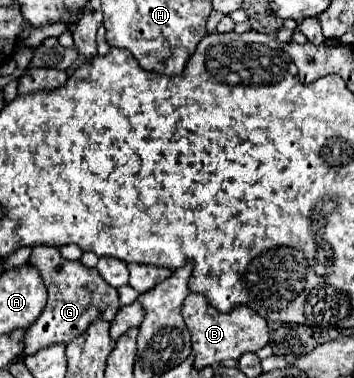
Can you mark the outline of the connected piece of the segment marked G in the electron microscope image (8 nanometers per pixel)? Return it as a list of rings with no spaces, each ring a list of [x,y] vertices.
[[[35,246],[27,264],[39,270],[47,286],[49,300],[47,300],[45,312],[23,336],[23,354],[21,354],[23,358],[29,354],[35,354],[45,346],[55,346],[55,344],[67,346],[69,342],[73,342],[73,338],[81,336],[91,326],[91,322],[95,320],[111,322],[115,318],[121,306],[117,290],[109,286],[95,268],[85,268],[79,260],[71,262],[61,258],[59,248],[53,248],[53,246]]]

